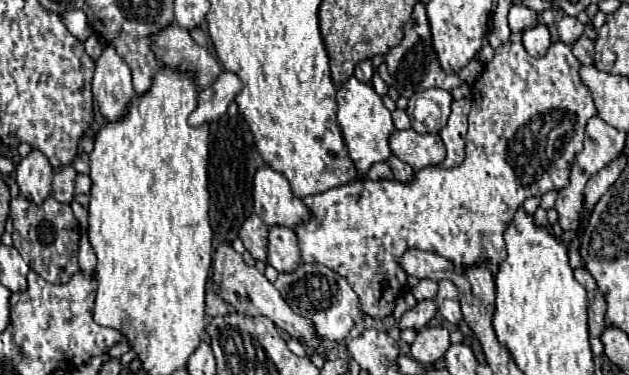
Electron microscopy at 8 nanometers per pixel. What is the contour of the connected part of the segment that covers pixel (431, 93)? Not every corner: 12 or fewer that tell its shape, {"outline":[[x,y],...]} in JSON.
{"outline":[[429,88],[409,98],[411,128],[439,132],[451,94]]}

